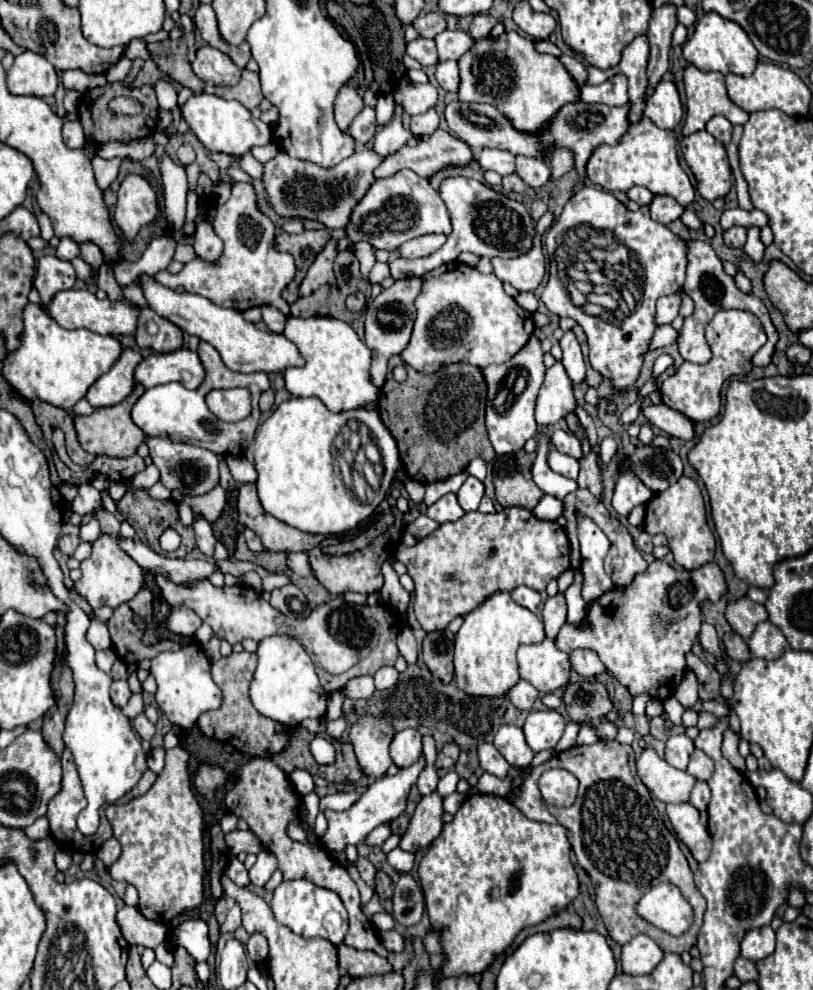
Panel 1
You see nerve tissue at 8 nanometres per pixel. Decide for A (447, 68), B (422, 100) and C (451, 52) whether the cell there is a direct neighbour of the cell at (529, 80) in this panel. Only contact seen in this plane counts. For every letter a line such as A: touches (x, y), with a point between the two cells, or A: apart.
A: touches (459, 76)
B: apart
C: touches (466, 51)

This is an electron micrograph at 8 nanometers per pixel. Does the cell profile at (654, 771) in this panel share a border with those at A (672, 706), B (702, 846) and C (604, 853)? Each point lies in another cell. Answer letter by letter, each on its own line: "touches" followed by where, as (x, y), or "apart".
A: apart
B: touches (677, 802)
C: touches (642, 781)

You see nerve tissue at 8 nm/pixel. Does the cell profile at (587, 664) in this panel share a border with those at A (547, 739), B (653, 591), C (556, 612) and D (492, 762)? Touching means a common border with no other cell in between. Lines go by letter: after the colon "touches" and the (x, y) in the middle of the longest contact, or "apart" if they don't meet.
A: apart
B: touches (594, 652)
C: apart
D: apart

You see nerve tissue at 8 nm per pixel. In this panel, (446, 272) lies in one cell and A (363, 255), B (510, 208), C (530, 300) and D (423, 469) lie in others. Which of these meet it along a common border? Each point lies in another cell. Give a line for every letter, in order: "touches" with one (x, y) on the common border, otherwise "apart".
A: apart
B: touches (437, 267)
C: touches (522, 307)
D: touches (439, 368)

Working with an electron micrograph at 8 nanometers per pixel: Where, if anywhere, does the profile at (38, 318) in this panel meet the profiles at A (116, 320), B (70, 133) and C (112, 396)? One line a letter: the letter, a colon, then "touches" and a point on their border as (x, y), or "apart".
A: touches (73, 329)
B: apart
C: touches (104, 373)

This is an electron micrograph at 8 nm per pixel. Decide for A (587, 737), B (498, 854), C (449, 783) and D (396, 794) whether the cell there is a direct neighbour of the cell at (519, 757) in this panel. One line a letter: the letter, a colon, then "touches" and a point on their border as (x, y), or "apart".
A: apart
B: apart
C: apart
D: apart

